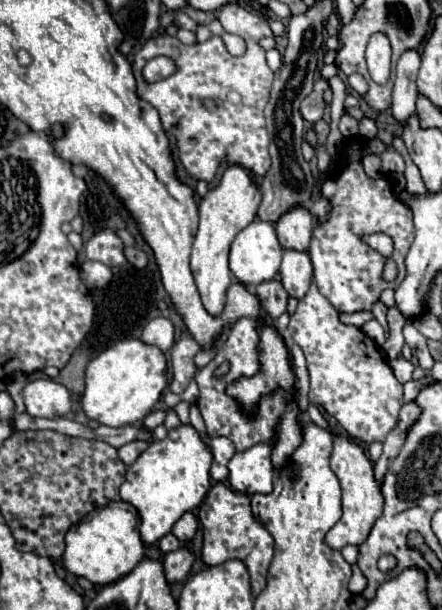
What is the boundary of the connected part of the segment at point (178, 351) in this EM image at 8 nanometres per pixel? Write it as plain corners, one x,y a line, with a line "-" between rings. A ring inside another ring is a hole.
182,330
180,340
174,342
172,346
172,382
170,382
170,390
174,394
182,394
186,390
186,386
190,384
190,380
196,374
196,364
194,364
194,356
202,350
202,346
190,336
188,330

